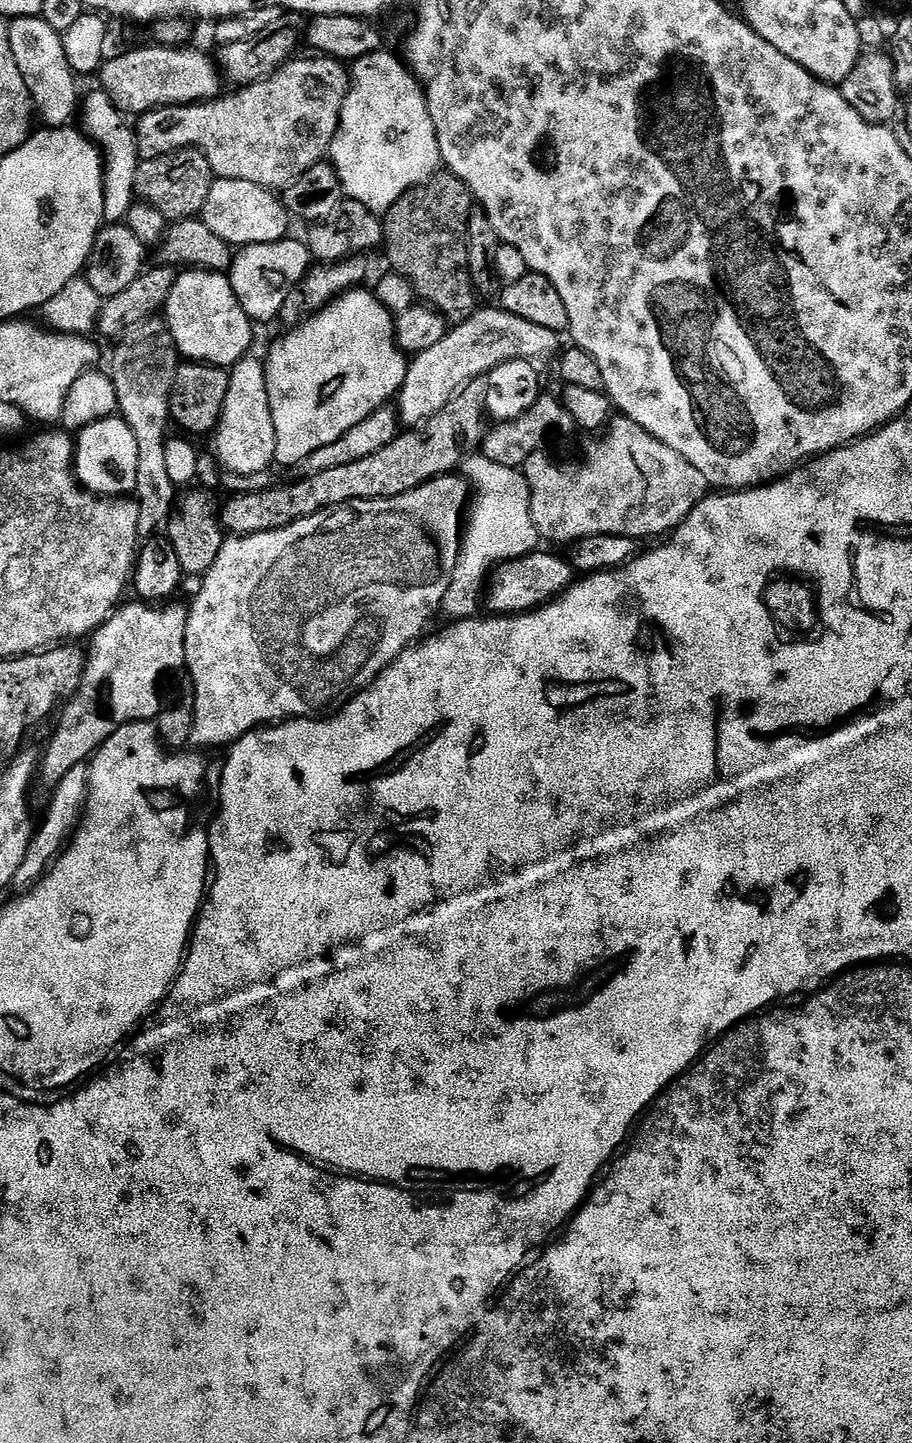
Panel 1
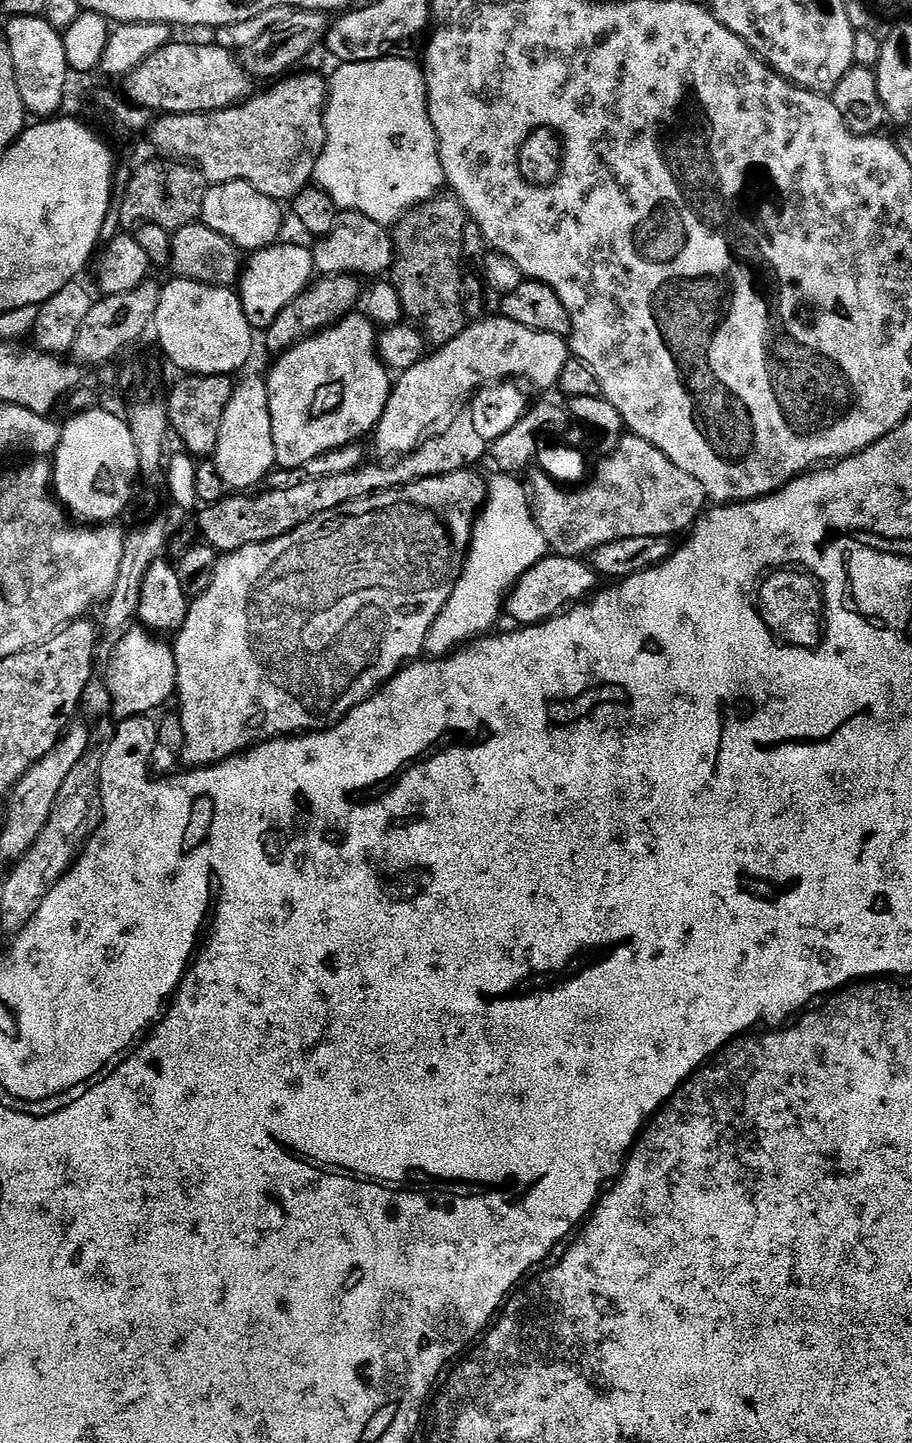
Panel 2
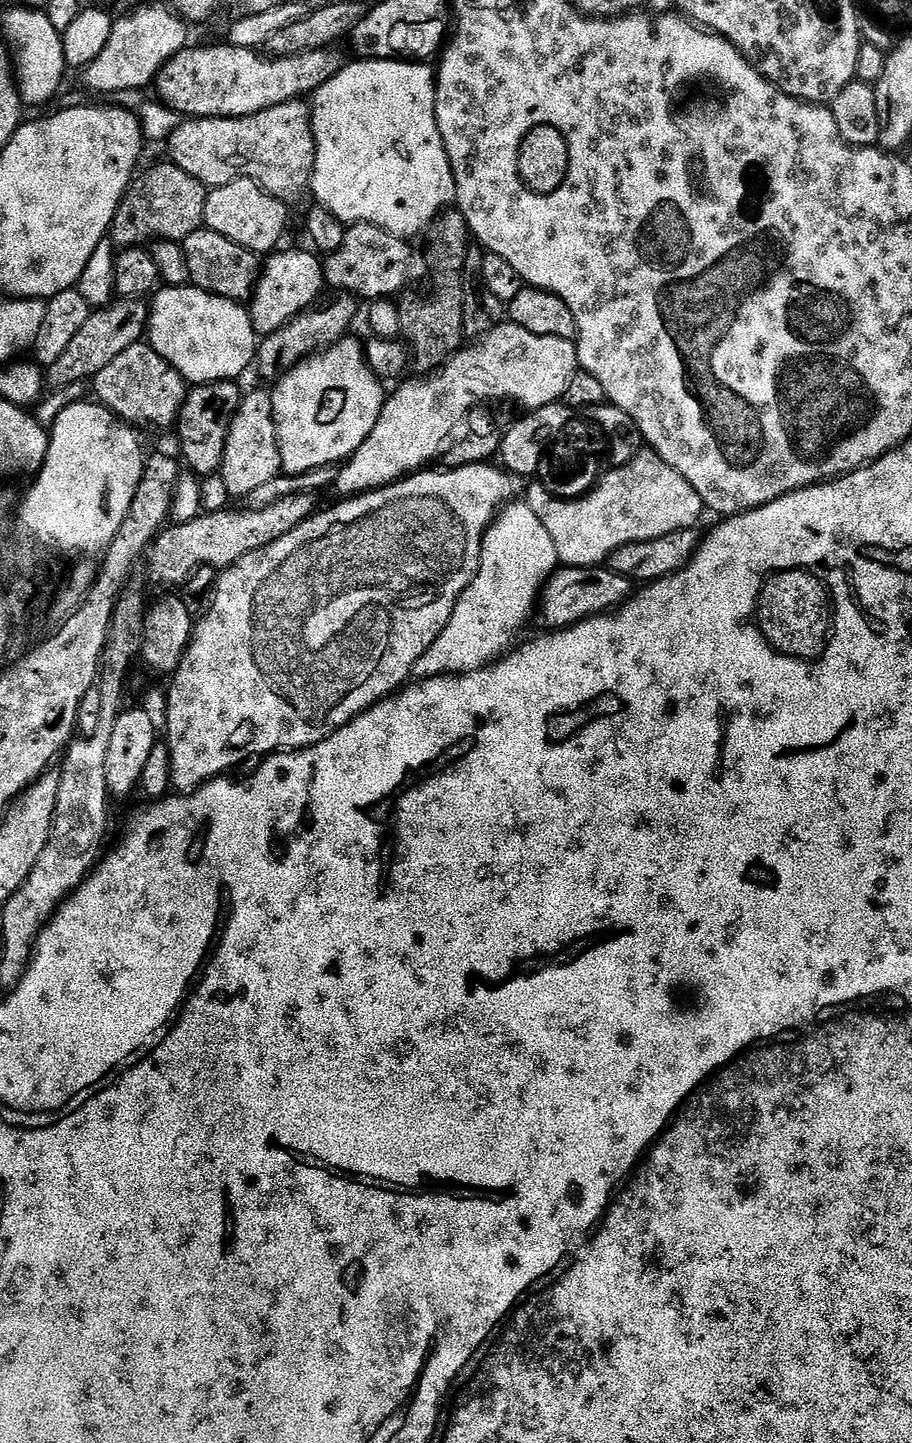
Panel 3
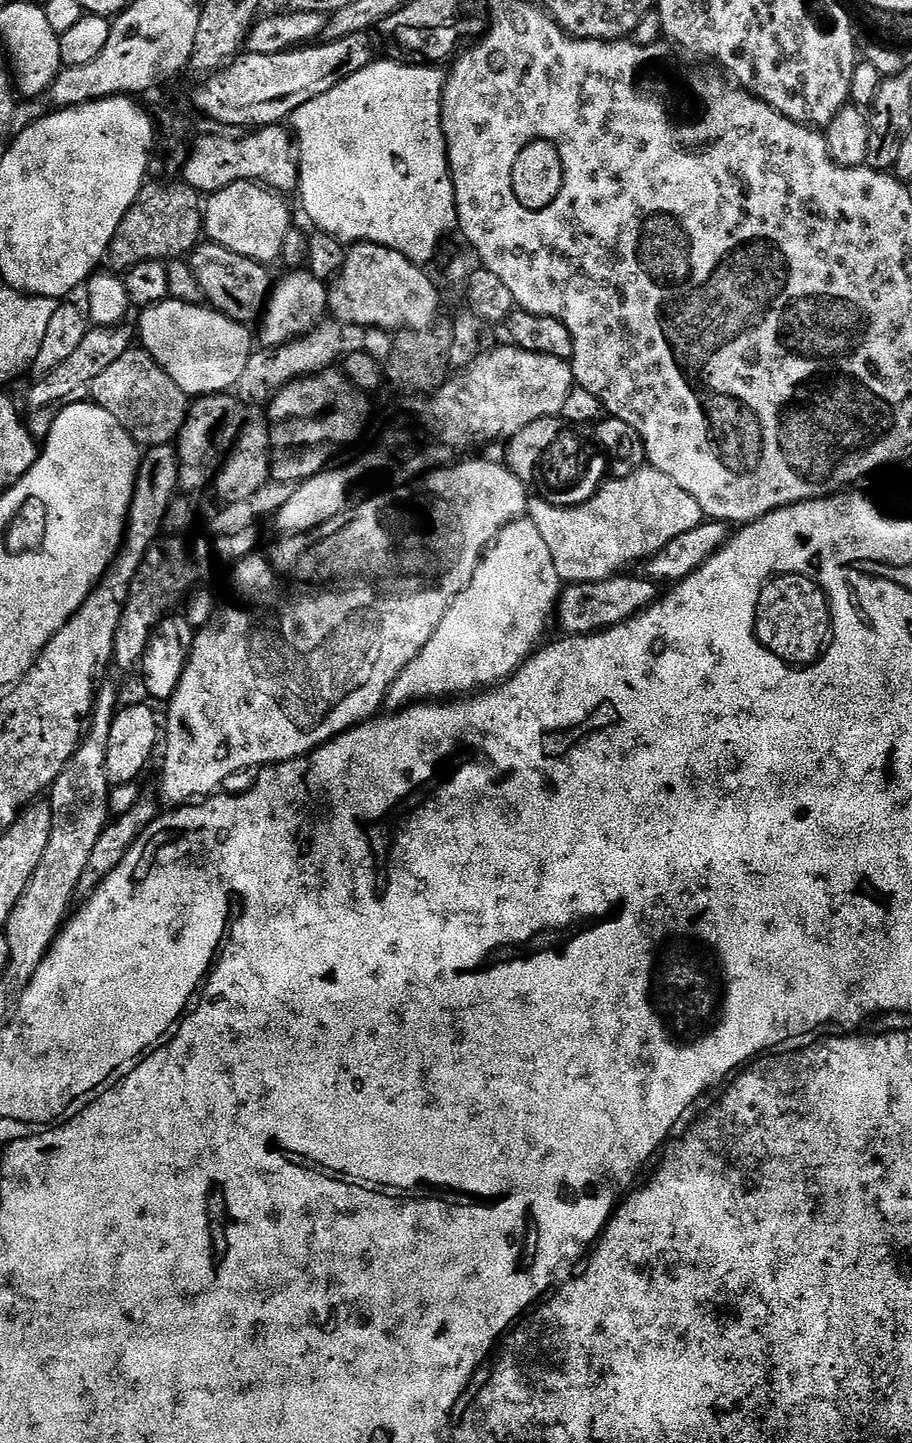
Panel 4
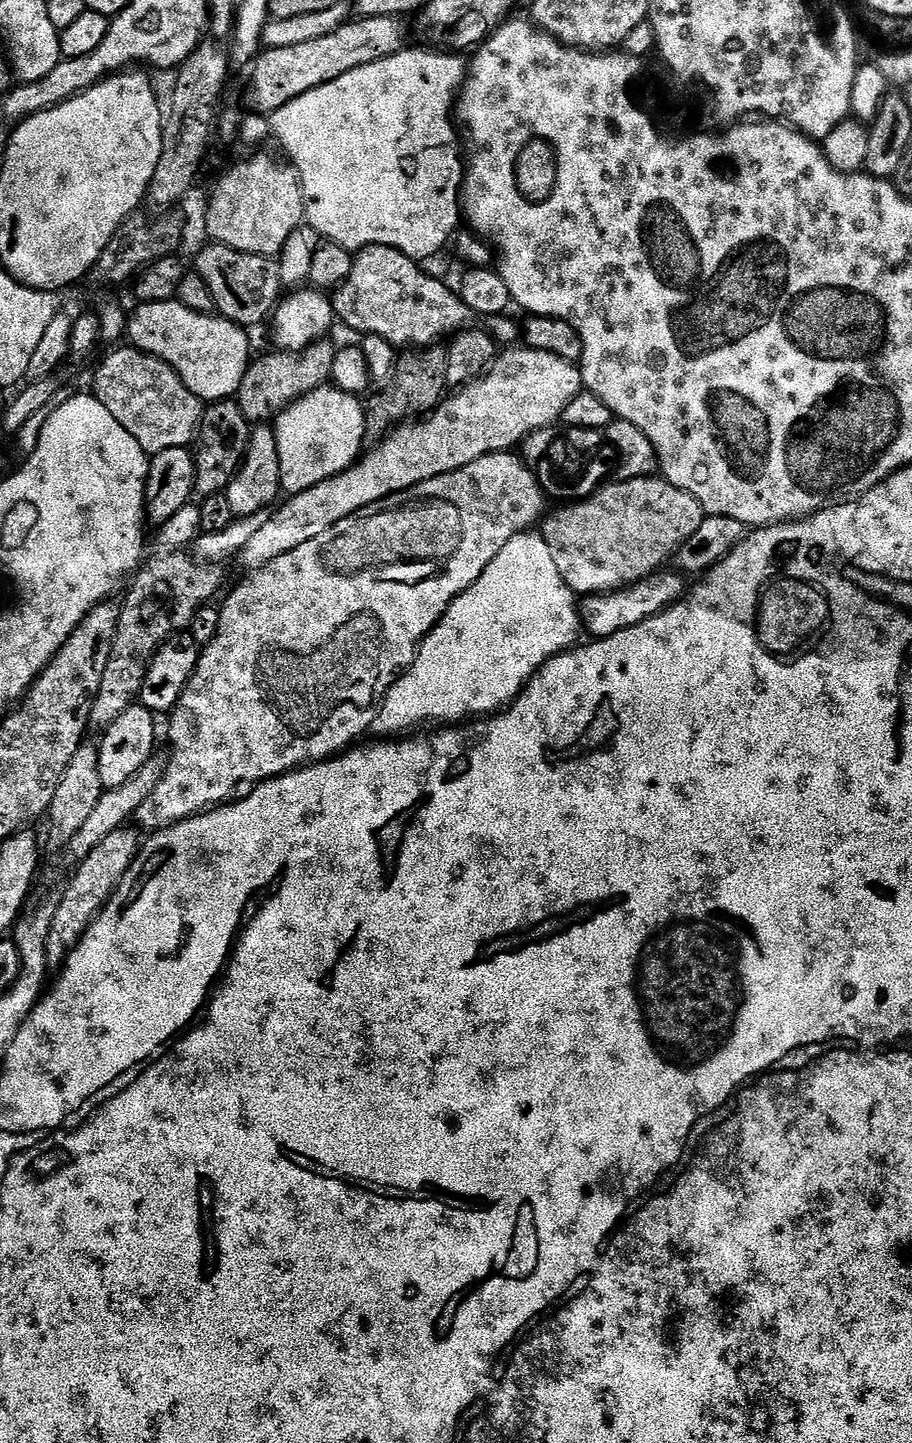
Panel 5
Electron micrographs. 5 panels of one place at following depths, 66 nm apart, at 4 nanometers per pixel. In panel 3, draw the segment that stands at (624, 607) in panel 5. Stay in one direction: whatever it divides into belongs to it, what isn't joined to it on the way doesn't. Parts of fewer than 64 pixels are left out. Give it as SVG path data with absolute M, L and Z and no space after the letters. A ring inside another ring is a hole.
M597 566L594 568L557 567L548 577L538 597L538 616L545 629L559 630L572 628L578 622L589 620L592 616L603 616L627 602L633 595L633 581L622 578L613 568Z

